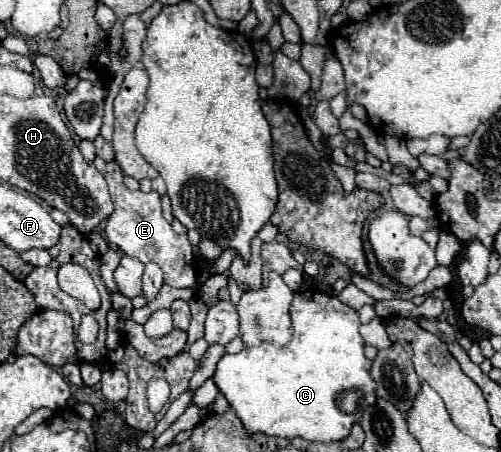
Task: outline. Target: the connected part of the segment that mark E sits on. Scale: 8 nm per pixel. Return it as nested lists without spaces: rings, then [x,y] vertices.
[[[111,161],[107,163],[107,185],[115,205],[115,211],[109,215],[105,225],[107,241],[117,245],[125,255],[141,261],[141,263],[157,263],[165,273],[165,283],[171,287],[193,287],[197,277],[197,261],[187,241],[187,235],[177,235],[171,225],[161,215],[161,201],[159,193],[143,193],[131,191],[123,183],[121,167]]]

